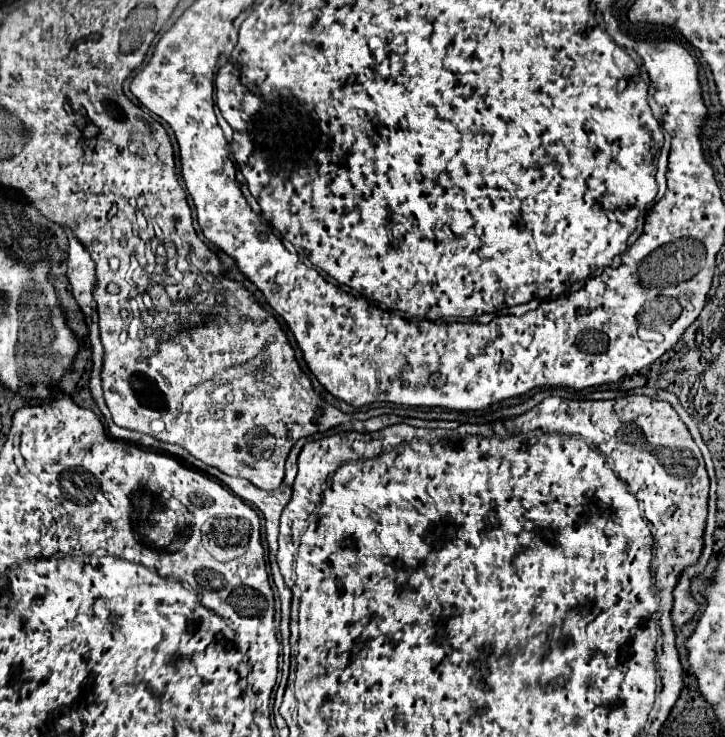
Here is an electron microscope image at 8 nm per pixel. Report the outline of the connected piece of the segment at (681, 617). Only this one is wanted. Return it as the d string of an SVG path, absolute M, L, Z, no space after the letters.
M699 562L697 566L687 568L685 574L681 576L681 580L679 580L679 584L677 584L675 592L673 592L673 594L675 594L675 606L673 606L673 612L671 612L675 626L683 626L685 622L689 622L689 620L695 616L699 604L693 600L689 586L691 586L691 580L697 578L697 576L705 570L705 566L707 566L707 564Z

